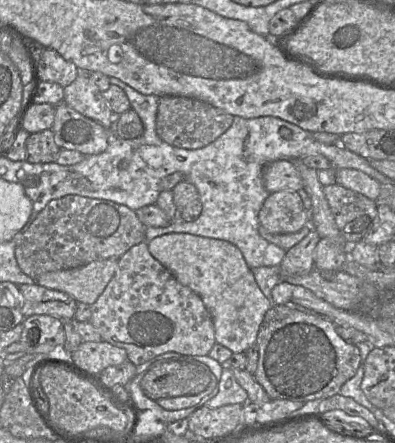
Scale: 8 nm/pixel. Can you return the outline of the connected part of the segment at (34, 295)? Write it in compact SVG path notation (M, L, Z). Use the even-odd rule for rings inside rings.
M21 284L19 291L23 297L22 313L31 315L50 315L62 321L73 321L77 301L70 295L34 284Z

